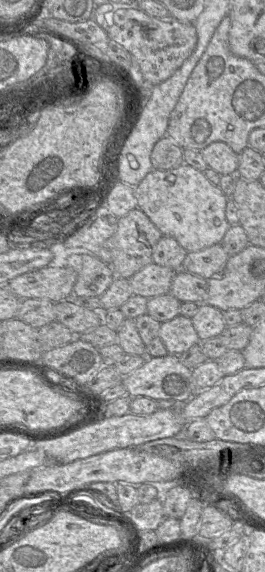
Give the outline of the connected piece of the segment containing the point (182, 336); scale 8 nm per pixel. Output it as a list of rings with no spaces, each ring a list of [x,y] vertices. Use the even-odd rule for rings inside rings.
[[[180,314],[161,323],[158,337],[162,340],[169,355],[181,355],[201,342],[191,318]]]

